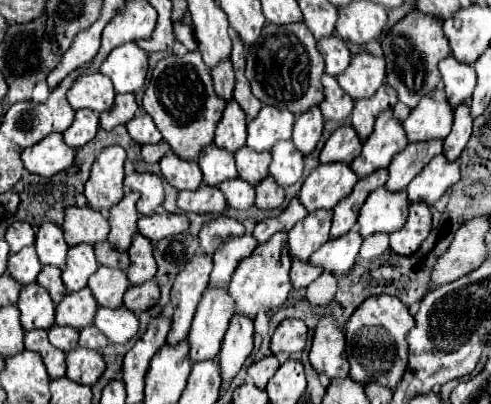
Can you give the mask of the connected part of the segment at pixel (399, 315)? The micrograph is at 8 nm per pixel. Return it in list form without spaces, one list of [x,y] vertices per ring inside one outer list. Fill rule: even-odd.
[[[384,294],[366,298],[346,322],[346,354],[352,380],[362,384],[376,380],[388,388],[396,388],[408,368],[406,334],[412,330],[412,326],[414,318],[398,298]]]

